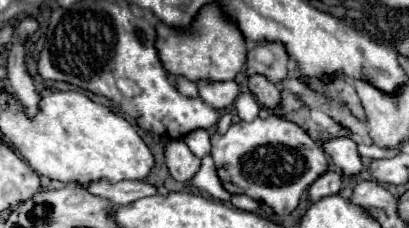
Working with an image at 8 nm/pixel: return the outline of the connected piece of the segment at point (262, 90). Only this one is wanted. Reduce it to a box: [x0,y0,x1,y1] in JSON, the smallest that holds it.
[248,74,280,108]

